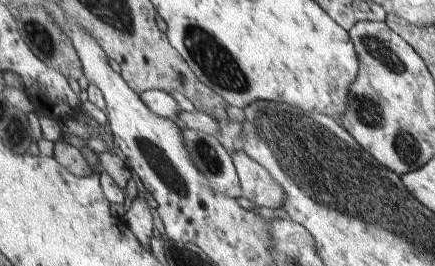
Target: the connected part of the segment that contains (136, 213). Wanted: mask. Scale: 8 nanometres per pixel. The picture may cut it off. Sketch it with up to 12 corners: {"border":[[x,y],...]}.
{"border":[[140,183],[139,194],[122,217],[150,249],[154,201]]}

